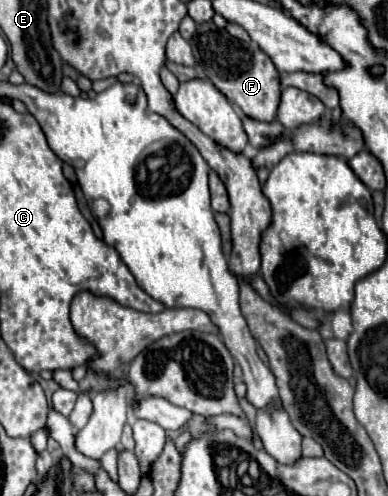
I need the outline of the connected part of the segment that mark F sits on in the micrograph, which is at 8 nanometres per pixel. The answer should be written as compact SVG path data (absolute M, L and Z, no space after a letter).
M214 21L198 23L196 33L190 41L198 65L206 77L248 117L258 121L274 121L280 103L280 75L270 57L254 43L232 37L226 29L218 29Z

